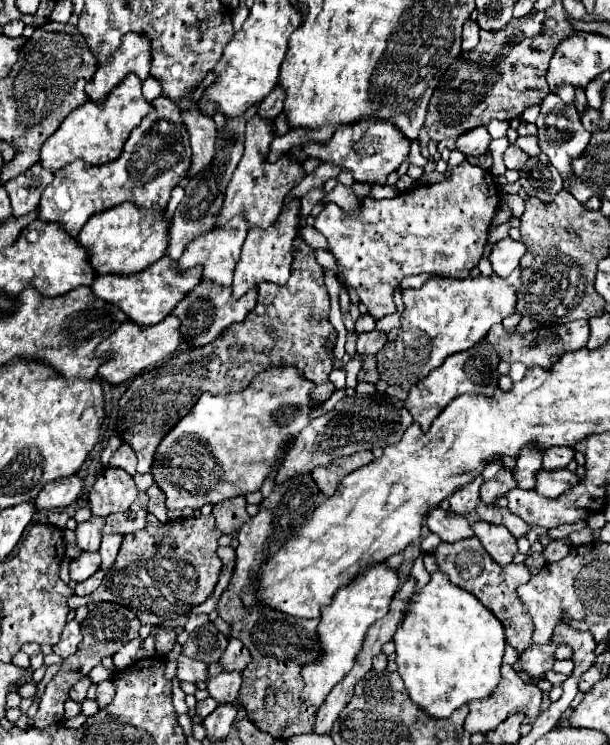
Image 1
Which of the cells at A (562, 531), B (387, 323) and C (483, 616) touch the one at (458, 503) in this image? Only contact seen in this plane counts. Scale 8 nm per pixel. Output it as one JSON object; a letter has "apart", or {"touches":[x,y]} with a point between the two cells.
{"A":"apart","B":"apart","C":"apart"}

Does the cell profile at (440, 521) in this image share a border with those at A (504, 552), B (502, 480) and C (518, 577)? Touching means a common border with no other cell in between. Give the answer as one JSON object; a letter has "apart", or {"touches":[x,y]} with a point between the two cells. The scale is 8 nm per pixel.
{"A":{"touches":[471,528]},"B":"apart","C":{"touches":[457,540]}}

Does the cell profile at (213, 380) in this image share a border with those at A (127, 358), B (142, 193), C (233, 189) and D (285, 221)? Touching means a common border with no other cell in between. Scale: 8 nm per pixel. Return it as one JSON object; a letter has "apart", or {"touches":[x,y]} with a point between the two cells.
{"A":{"touches":[156,364]},"B":"apart","C":"apart","D":{"touches":[290,268]}}

